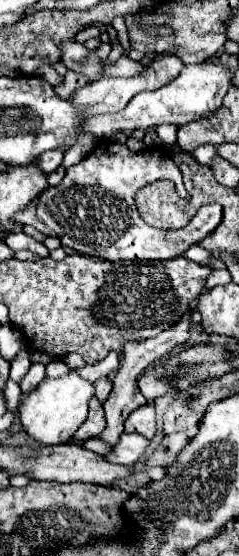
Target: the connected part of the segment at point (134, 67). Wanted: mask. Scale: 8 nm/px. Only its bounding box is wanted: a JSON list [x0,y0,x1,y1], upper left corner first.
[102,56,142,78]

